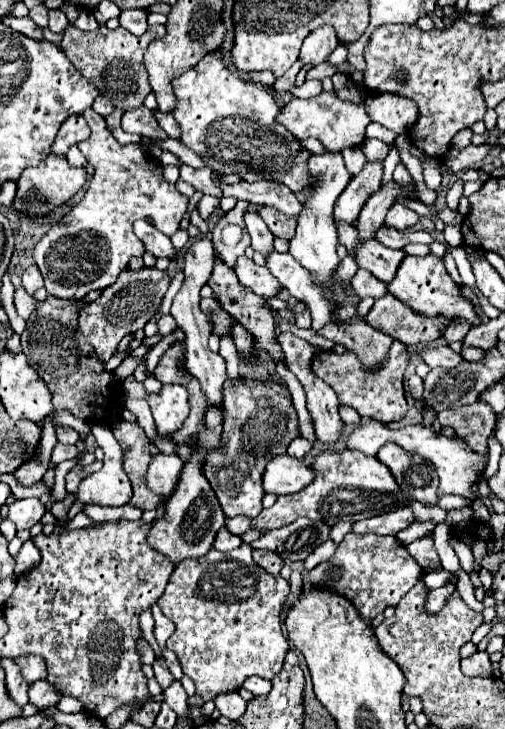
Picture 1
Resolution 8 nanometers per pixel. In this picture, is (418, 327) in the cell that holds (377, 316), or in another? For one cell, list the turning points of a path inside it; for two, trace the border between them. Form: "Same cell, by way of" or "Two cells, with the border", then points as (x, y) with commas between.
Same cell, by way of (398, 322)

